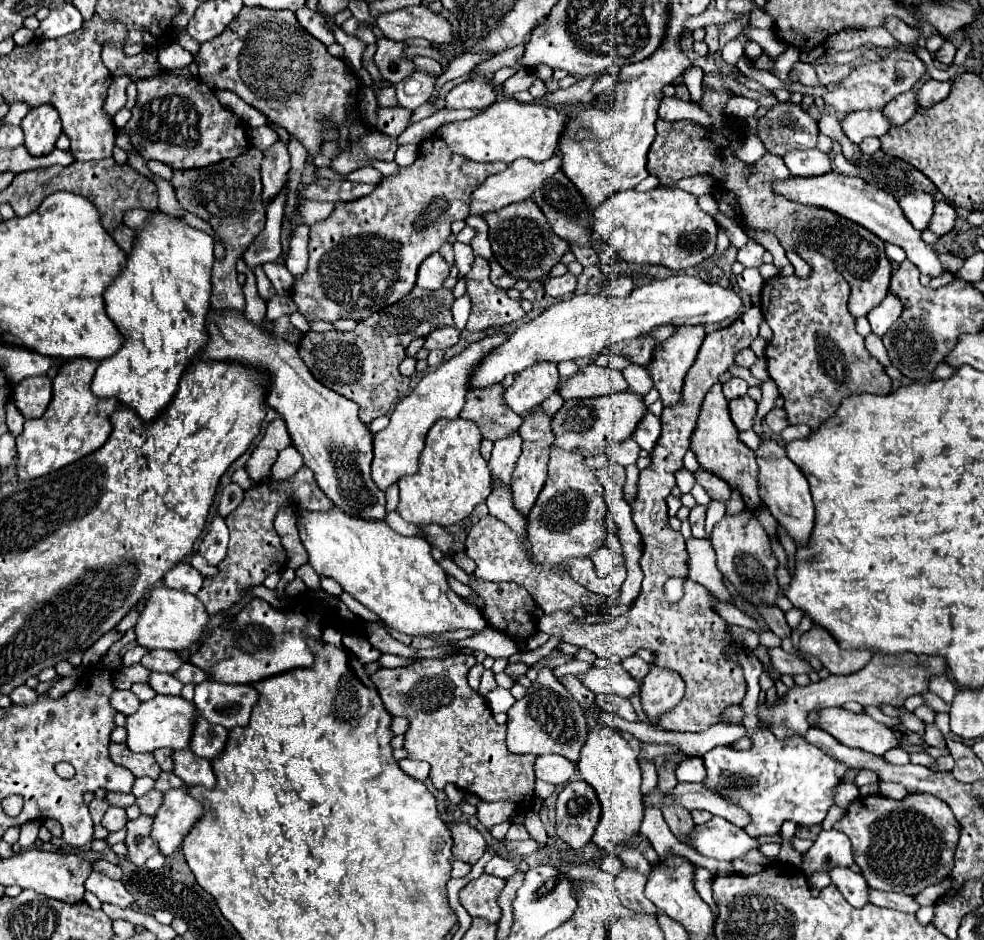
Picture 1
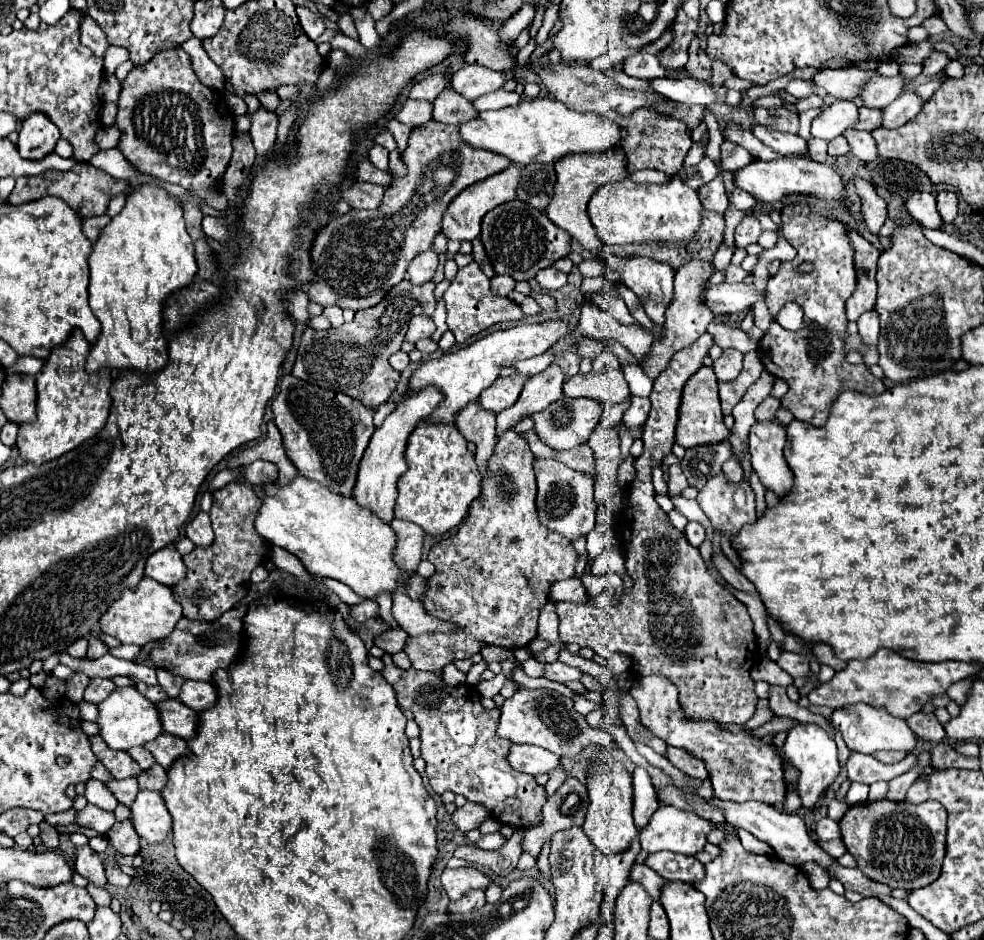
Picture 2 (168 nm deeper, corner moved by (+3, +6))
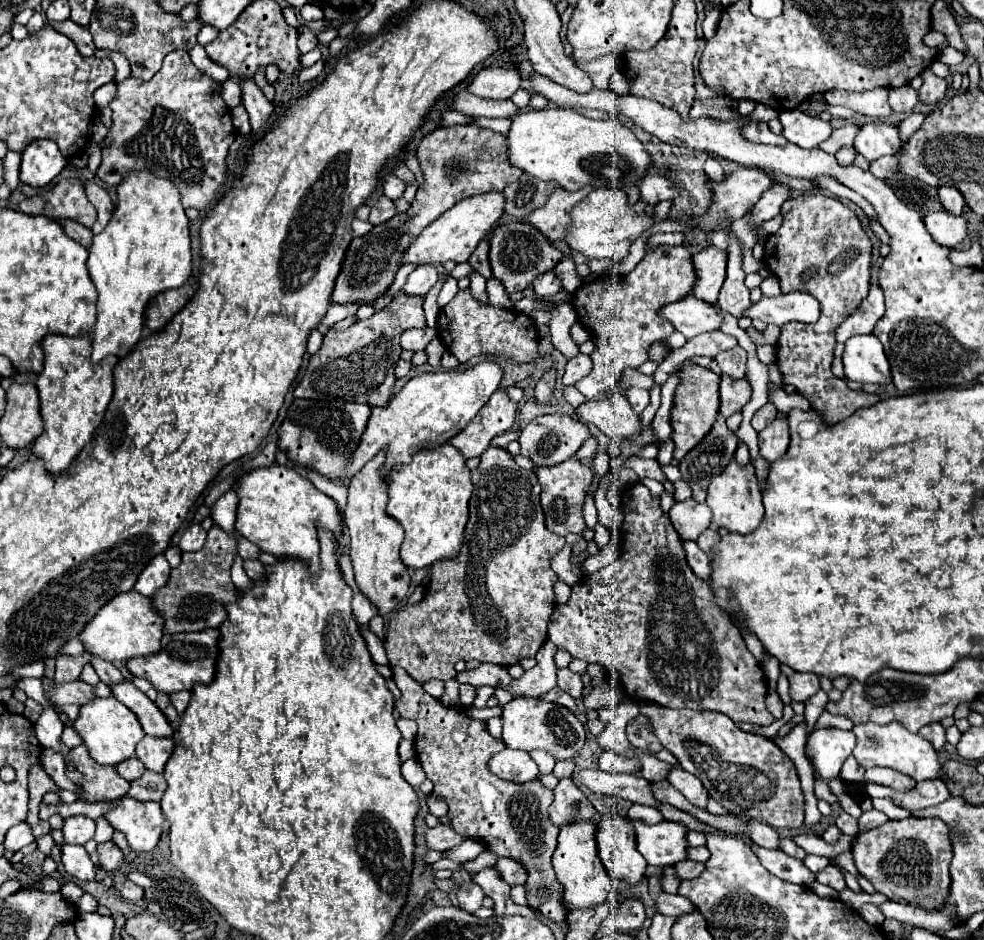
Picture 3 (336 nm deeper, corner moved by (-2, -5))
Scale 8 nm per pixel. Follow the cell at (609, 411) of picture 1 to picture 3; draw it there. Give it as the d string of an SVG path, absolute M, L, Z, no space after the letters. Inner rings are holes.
M542 415L532 419L520 433L520 447L522 447L522 455L530 457L538 467L542 465L558 465L566 459L570 459L582 445L584 441L590 437L590 429L584 421L578 421L574 417L568 415Z

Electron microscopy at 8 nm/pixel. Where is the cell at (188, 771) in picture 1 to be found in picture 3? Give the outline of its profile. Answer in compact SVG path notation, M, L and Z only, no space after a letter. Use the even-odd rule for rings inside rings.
M146 735L146 739L142 739L136 745L136 757L154 773L164 771L164 765L168 763L172 751L174 751L172 739L160 739L160 737L150 737L150 735Z

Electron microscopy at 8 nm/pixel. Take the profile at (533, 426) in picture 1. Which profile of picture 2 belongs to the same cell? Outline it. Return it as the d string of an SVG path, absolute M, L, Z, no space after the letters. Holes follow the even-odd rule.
M513 430L497 436L495 452L487 462L489 474L481 480L481 494L469 506L469 514L465 522L459 526L457 534L437 542L427 560L433 562L435 574L427 580L429 588L423 596L423 608L427 614L451 622L457 626L453 634L431 632L409 636L403 652L409 656L411 666L415 670L431 670L439 672L445 664L451 664L459 658L471 658L483 646L499 646L499 648L523 648L537 636L537 620L539 612L549 600L549 588L555 580L565 580L575 576L577 552L569 544L569 540L561 534L549 532L537 518L535 508L535 472L533 472L533 452L521 434Z

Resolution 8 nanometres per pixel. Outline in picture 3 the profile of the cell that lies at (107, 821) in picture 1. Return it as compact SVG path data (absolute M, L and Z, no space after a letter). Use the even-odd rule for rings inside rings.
M76 815L76 817L68 817L64 819L64 839L66 843L74 843L74 845L84 845L86 841L94 839L94 831L96 831L96 823L84 815Z

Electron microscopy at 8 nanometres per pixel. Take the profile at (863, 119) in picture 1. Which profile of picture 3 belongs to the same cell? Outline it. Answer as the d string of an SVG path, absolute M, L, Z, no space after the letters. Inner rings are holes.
M798 109L794 111L782 111L780 121L784 125L784 137L804 149L818 147L822 141L826 141L832 135L832 125L830 121L822 121L820 117L810 117L800 113Z

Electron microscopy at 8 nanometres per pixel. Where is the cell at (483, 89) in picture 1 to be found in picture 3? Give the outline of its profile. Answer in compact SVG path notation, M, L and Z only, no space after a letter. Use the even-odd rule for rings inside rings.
M482 69L476 73L472 83L468 85L468 91L472 95L478 95L482 99L510 99L518 87L520 87L520 73L516 69Z

